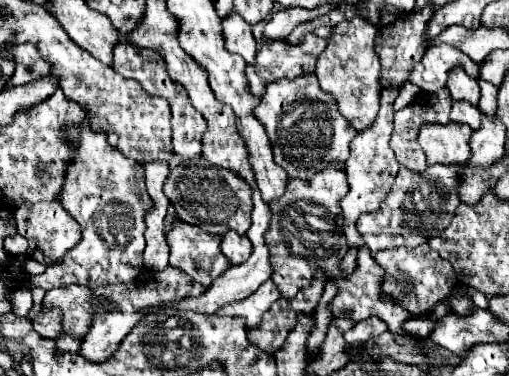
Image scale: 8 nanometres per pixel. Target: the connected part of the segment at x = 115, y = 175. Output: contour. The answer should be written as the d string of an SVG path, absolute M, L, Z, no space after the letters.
M84 110L84 120L78 122L78 126L70 126L70 130L66 130L66 138L74 142L74 162L66 166L66 182L62 186L62 194L58 194L58 200L68 210L68 214L80 224L82 238L78 246L74 246L74 250L70 250L70 254L62 258L62 262L48 266L42 274L30 276L28 280L30 290L38 286L44 290L52 290L58 286L68 286L68 284L82 284L88 288L98 288L98 286L108 286L116 282L130 282L144 270L142 252L146 246L144 242L146 226L144 226L142 216L152 206L152 200L144 186L144 166L126 158L120 150L110 146L106 142L106 132L96 132L94 128L90 128L88 110Z

